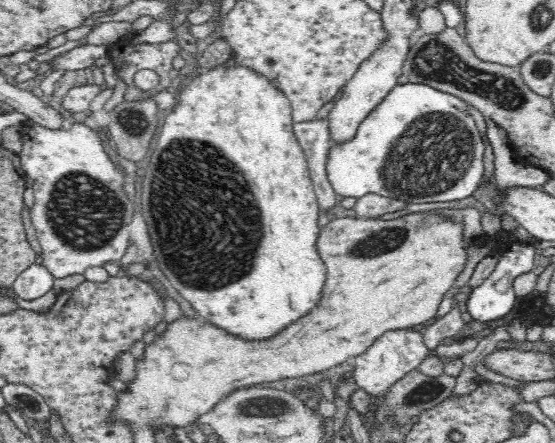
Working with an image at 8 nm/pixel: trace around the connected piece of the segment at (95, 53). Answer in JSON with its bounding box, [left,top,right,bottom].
[54,45,109,71]

